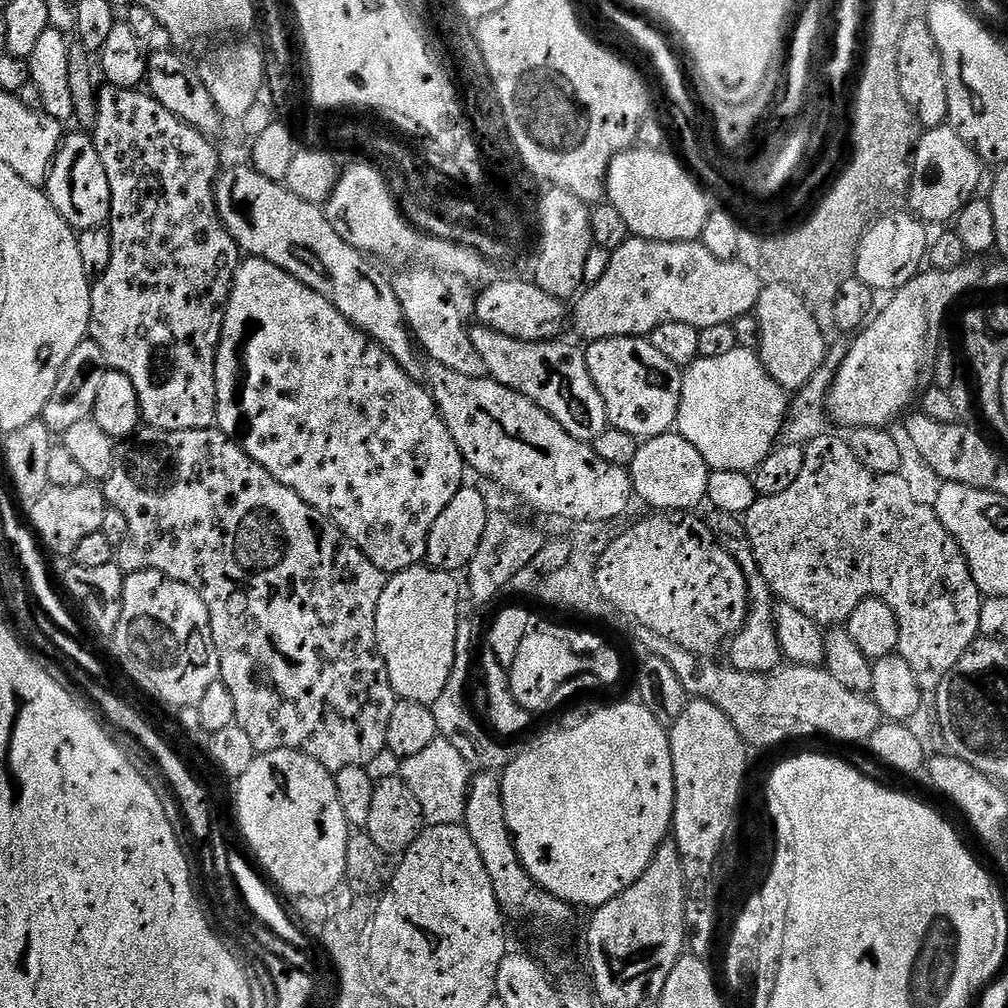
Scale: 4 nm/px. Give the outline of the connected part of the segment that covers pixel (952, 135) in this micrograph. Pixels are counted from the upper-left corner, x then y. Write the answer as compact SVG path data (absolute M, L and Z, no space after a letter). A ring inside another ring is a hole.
M951 126L929 128L921 135L915 148L914 168L918 173L918 183L910 196L910 205L912 204L913 208L911 211L923 220L925 225L933 226L932 224L944 224L947 220L948 223L955 221L969 200L977 195L976 187L980 184L982 161L977 156L975 149L968 145Z

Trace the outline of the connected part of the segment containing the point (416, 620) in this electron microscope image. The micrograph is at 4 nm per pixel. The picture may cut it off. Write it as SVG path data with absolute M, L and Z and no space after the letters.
M428 566L408 568L395 573L387 581L376 607L376 647L380 649L380 659L392 683L397 697L412 704L430 706L446 690L456 657L458 638L458 612L462 601L457 577L451 572L433 570Z

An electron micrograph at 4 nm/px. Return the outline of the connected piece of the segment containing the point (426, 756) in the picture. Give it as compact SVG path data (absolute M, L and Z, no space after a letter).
M443 738L433 740L420 754L401 763L398 776L420 803L421 817L429 825L460 824L463 821L470 787L470 765L454 746L450 746L450 742Z

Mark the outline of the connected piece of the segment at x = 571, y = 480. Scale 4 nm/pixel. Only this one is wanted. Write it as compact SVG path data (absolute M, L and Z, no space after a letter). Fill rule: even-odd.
M444 365L439 368L431 368L432 376L426 380L427 387L432 393L432 399L436 401L437 408L440 409L440 416L446 422L458 450L464 456L465 465L472 468L480 476L485 476L488 480L493 480L500 488L505 488L508 492L517 492L526 503L532 508L537 508L540 512L549 512L552 516L557 516L560 520L573 520L576 524L604 524L607 520L616 520L628 508L628 503L633 503L634 493L632 490L632 478L628 474L627 467L619 468L611 465L610 462L603 461L595 452L591 443L575 440L550 414L546 414L541 408L528 399L527 396L518 394L506 386L502 386L497 380L491 378L480 379L478 377L464 377L462 374L455 373Z

